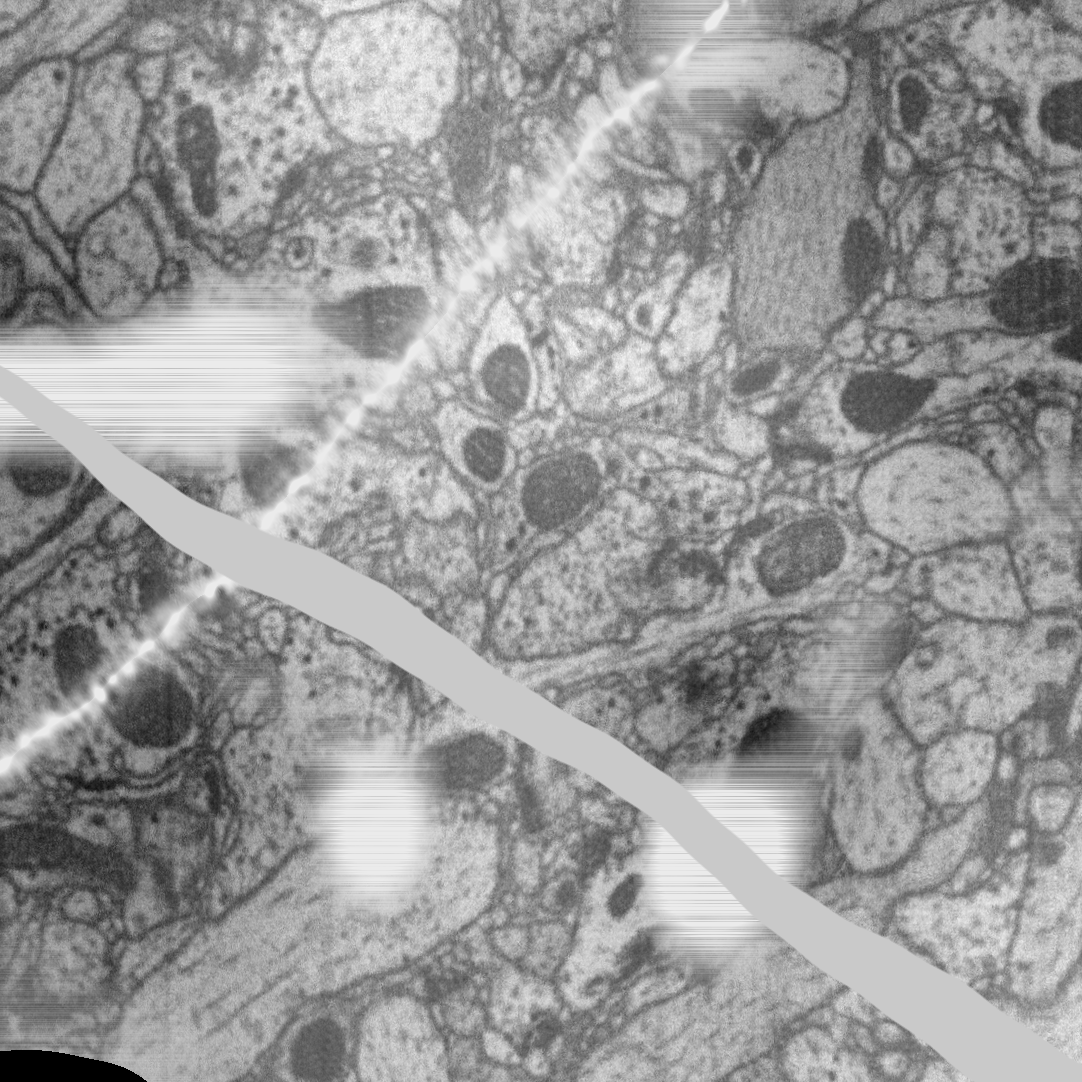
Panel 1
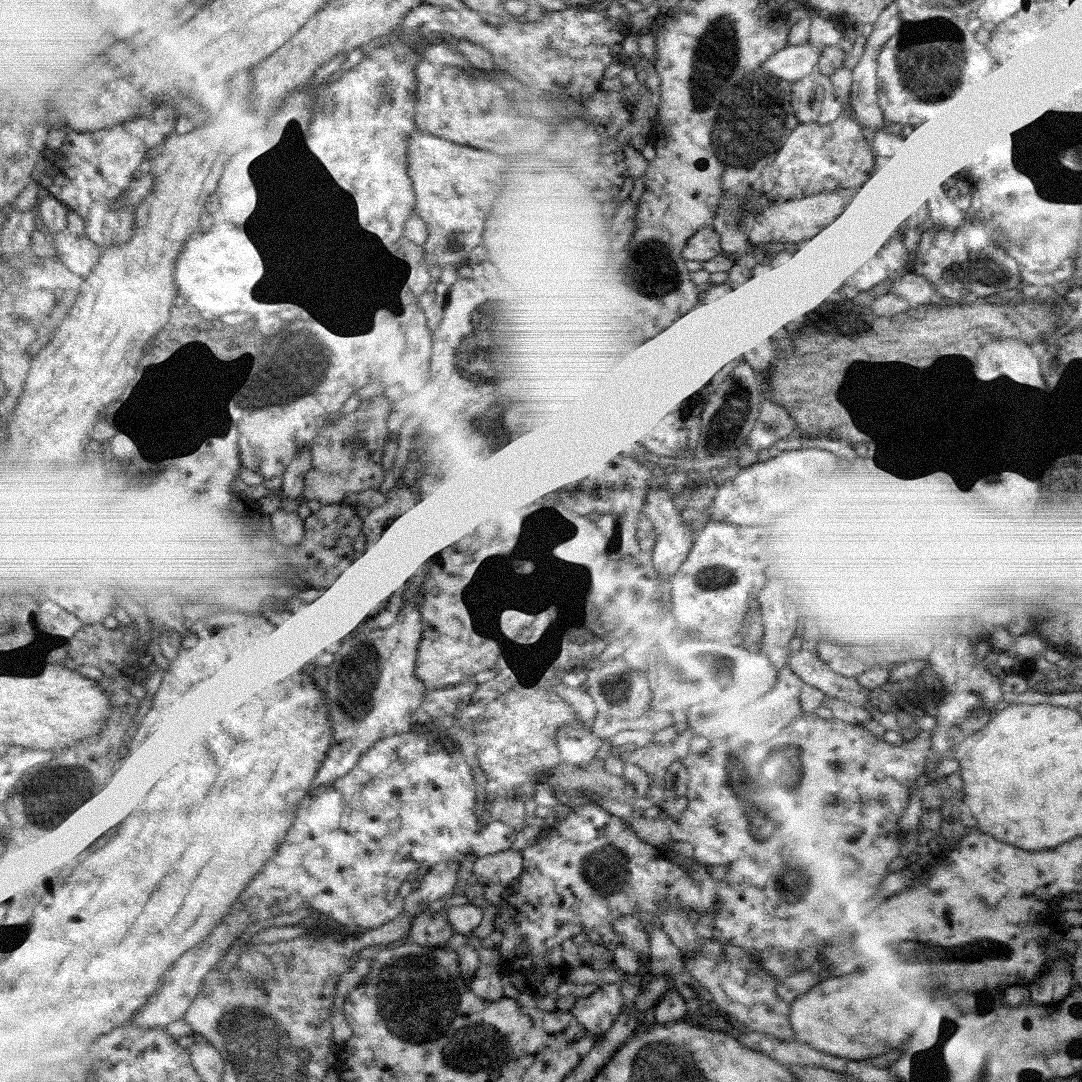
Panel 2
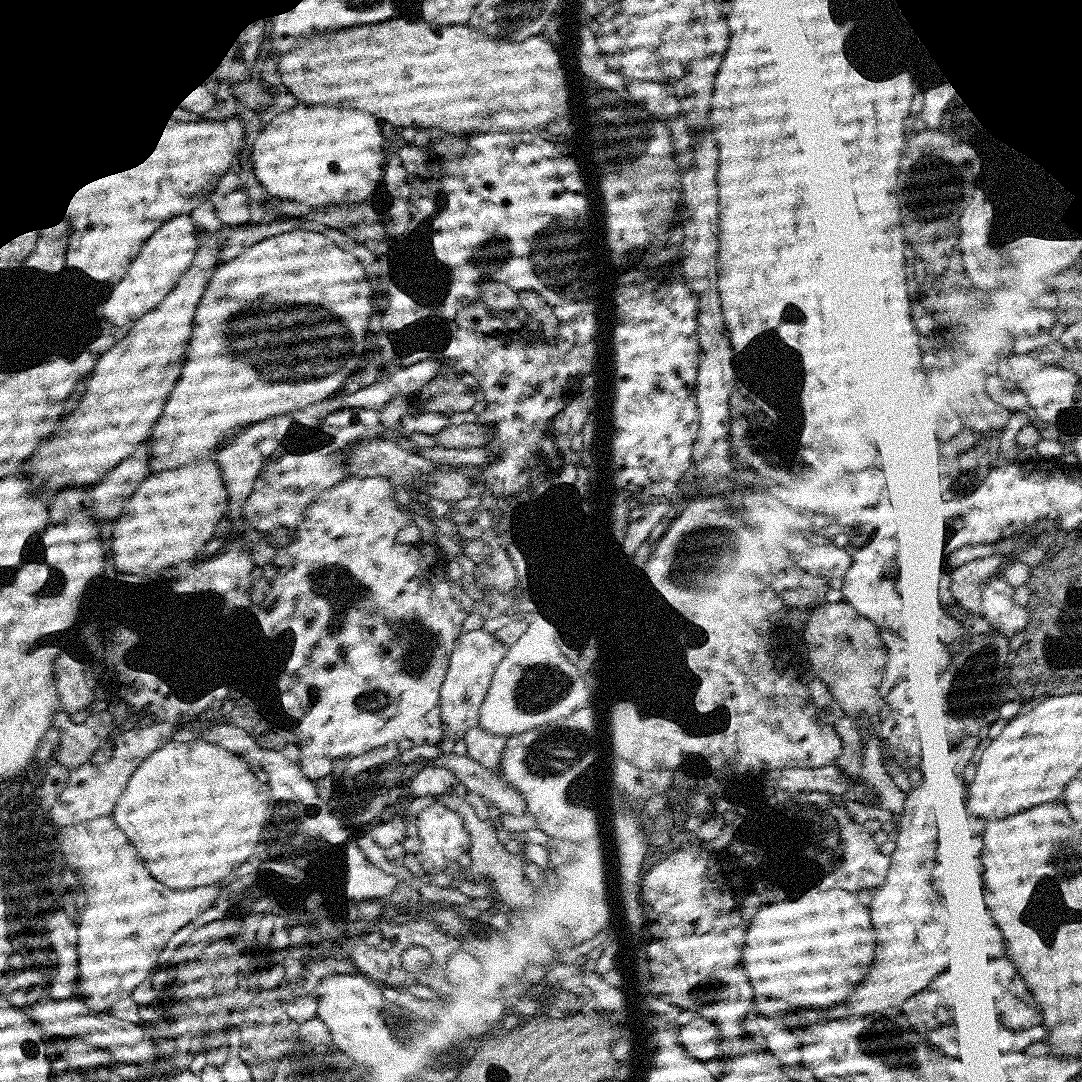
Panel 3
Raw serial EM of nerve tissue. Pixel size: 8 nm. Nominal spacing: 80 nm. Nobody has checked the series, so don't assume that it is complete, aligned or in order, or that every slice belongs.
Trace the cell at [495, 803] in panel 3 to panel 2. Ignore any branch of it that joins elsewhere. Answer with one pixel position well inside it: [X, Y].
[808, 668]

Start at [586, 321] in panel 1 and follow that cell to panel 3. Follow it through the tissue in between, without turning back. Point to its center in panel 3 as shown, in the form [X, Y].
[486, 748]

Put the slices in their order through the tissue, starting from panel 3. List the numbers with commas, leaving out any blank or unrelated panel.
3, 2, 1

